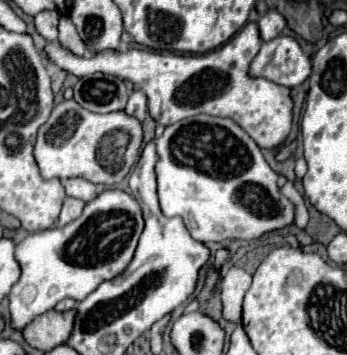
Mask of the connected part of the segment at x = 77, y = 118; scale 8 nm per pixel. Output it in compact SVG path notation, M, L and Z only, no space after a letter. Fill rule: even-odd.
M61 100L59 104L55 104L49 120L39 128L37 132L37 142L35 142L35 150L33 156L37 160L39 172L45 180L49 178L59 178L59 180L67 180L67 178L75 178L81 176L93 184L99 186L111 186L121 182L129 170L133 168L133 164L137 162L137 154L139 154L139 146L143 142L143 130L141 130L141 122L125 112L111 112L111 114L93 114L89 110L85 110L83 106L79 106L75 100ZM113 130L123 130L129 134L129 144L125 150L125 158L123 158L123 166L117 172L107 172L99 166L97 158L95 158L95 150L97 144L101 142L101 138Z

